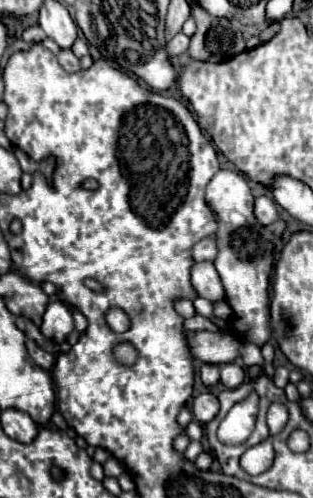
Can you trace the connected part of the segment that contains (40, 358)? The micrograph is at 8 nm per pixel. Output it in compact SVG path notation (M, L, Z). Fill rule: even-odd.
M27 339L25 343L27 343L27 351L29 351L29 355L33 357L33 361L35 361L39 367L43 367L43 369L51 369L51 365L55 363L55 357L53 357L51 353L43 351L41 347L37 347L37 343L31 341L31 339Z

